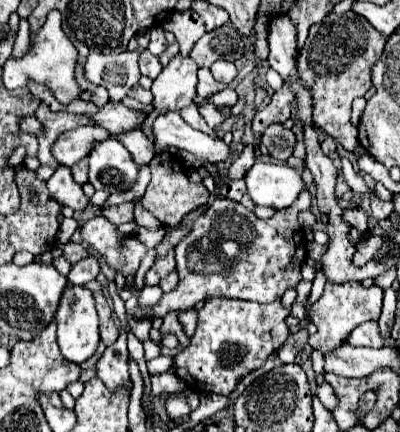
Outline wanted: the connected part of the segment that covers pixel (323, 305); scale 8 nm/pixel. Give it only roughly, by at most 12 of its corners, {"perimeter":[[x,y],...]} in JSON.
{"perimeter":[[325,283],[309,309],[311,349],[323,355],[377,321],[381,287]]}

